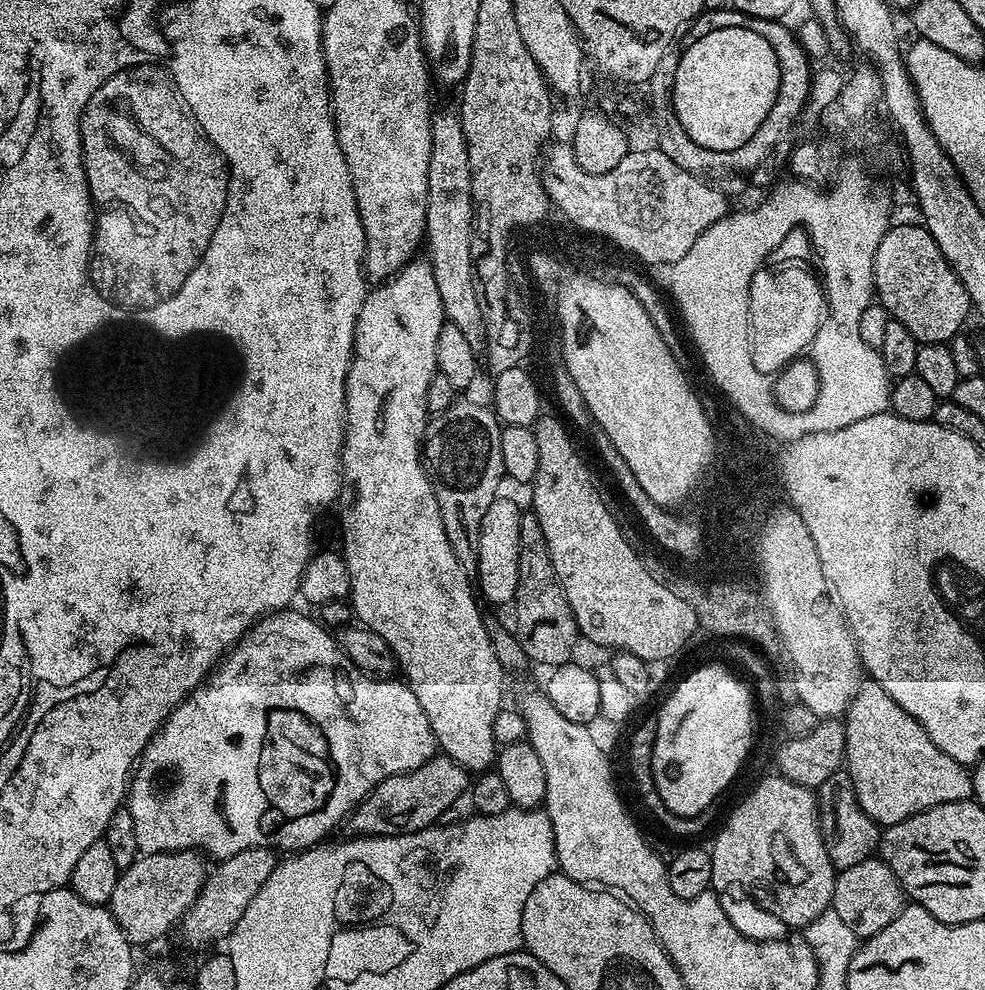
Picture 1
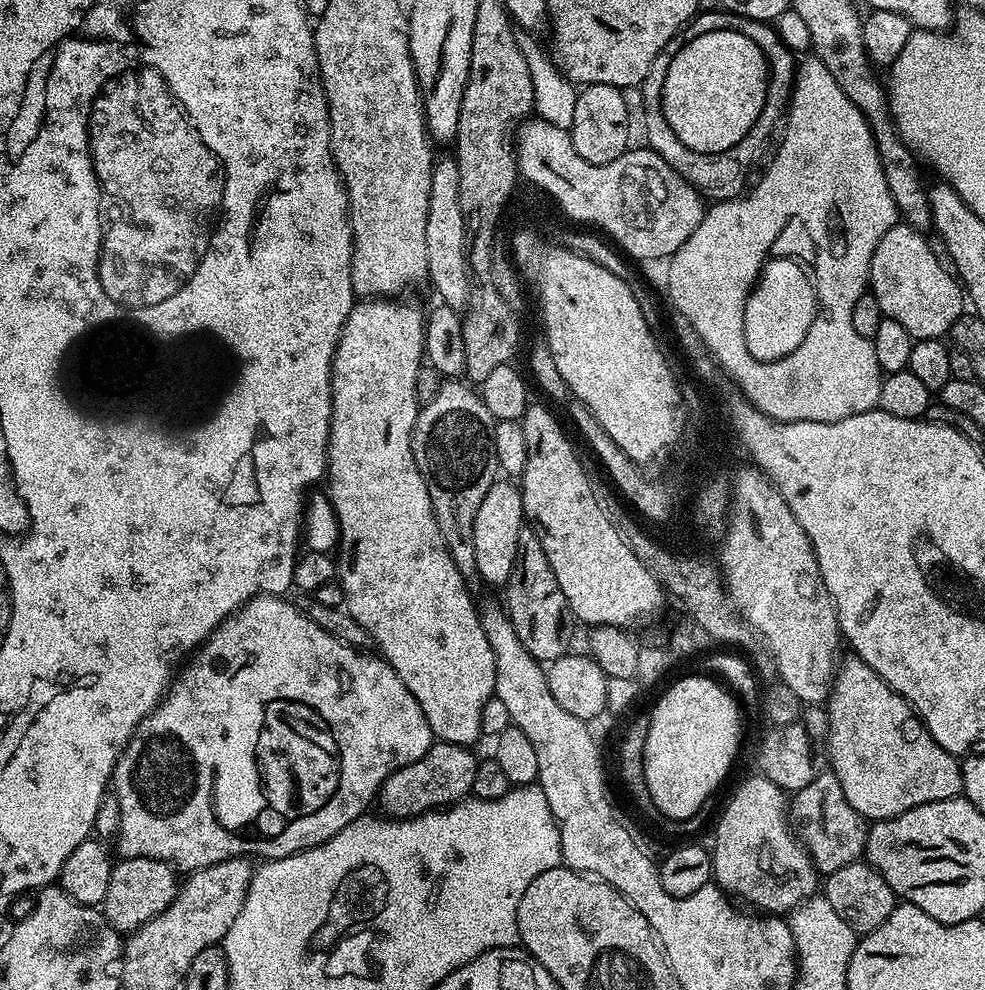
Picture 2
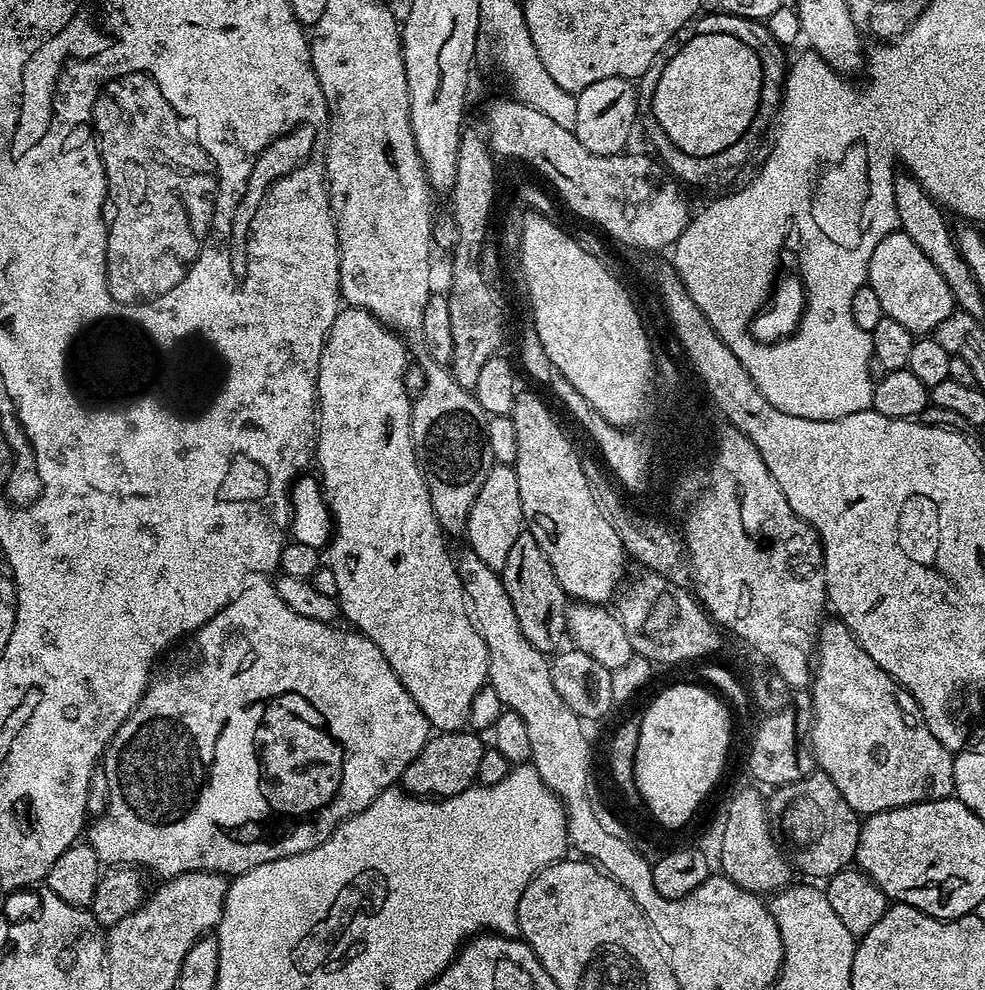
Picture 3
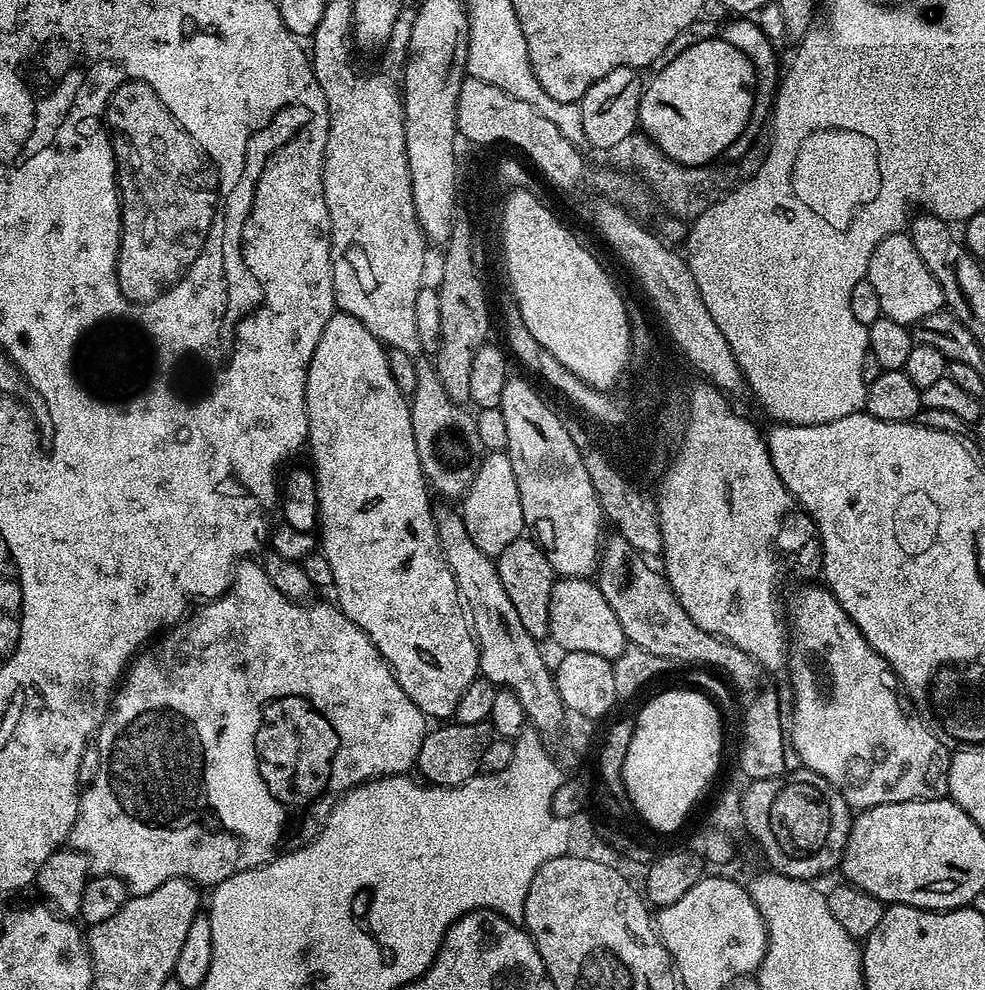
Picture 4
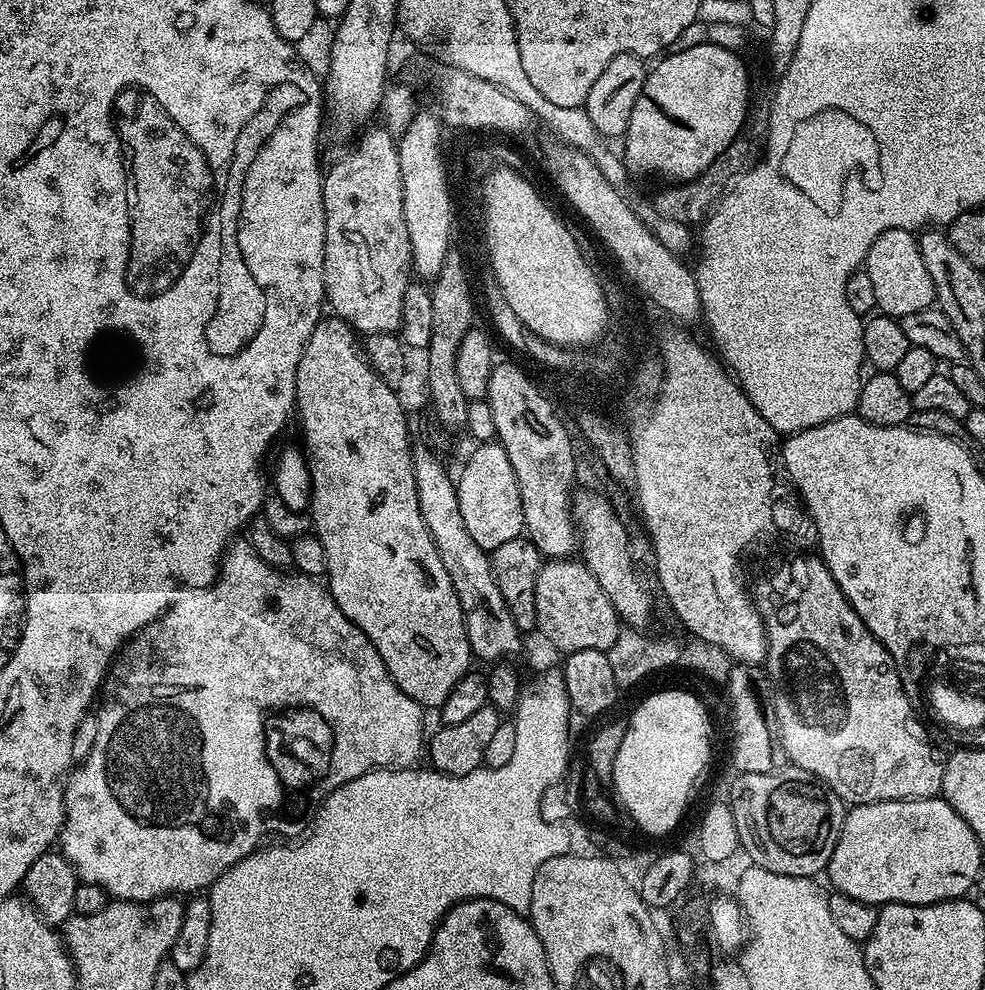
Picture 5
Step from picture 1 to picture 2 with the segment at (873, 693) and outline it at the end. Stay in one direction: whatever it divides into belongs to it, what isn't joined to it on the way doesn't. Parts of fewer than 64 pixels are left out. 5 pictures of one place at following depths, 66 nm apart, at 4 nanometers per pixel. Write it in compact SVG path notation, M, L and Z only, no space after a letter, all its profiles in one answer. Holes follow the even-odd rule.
M859 656L849 657L839 665L826 701L830 771L842 782L846 802L865 821L875 822L906 814L914 806L961 795L964 791L961 761L934 742L928 727L907 700L874 674Z

